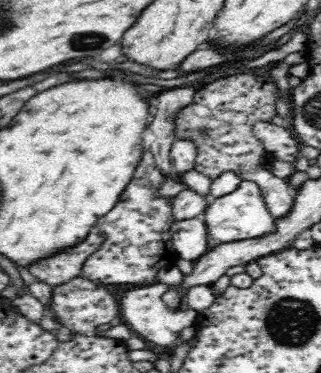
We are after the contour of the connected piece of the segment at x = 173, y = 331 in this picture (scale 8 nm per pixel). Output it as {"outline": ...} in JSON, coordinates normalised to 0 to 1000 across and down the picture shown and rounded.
{"outline":[[[489,753],[458,767],[427,767],[389,786],[374,818],[377,850],[417,887],[417,898],[439,898],[467,925],[492,936],[548,930],[564,920],[564,887],[583,871],[604,869],[617,836],[589,823],[570,820],[561,828],[539,828],[508,807],[505,791],[526,780],[530,764]]]}

